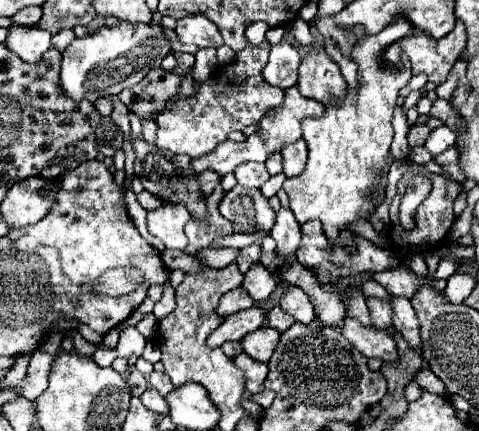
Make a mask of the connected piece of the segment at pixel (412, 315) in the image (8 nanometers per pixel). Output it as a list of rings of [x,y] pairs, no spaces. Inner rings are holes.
[[[394,298],[394,328],[404,336],[404,340],[412,346],[412,350],[422,350],[422,338],[420,338],[420,324],[416,318],[416,312],[406,298]]]

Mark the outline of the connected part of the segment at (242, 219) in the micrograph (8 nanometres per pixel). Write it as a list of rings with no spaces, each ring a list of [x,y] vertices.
[[[236,184],[220,202],[220,214],[232,222],[234,232],[254,234],[258,230],[270,230],[274,226],[274,210],[260,190]]]

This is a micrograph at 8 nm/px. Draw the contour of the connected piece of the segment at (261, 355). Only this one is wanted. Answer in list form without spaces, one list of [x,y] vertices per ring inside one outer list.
[[[270,326],[268,328],[258,328],[250,334],[246,334],[240,344],[242,344],[242,350],[250,358],[254,358],[258,362],[268,362],[276,344],[278,344],[278,336],[280,336],[280,332],[272,330]]]

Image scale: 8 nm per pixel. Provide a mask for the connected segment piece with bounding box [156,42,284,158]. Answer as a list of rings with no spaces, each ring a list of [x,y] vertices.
[[[246,44],[246,48],[236,56],[232,64],[221,68],[220,78],[210,78],[204,82],[196,96],[186,100],[176,100],[168,104],[168,110],[158,116],[158,134],[156,146],[162,150],[170,150],[174,154],[188,154],[190,158],[204,156],[212,152],[232,130],[244,130],[250,124],[258,124],[258,120],[272,108],[278,108],[284,92],[280,88],[268,86],[260,70],[268,62],[270,44],[262,46]]]

